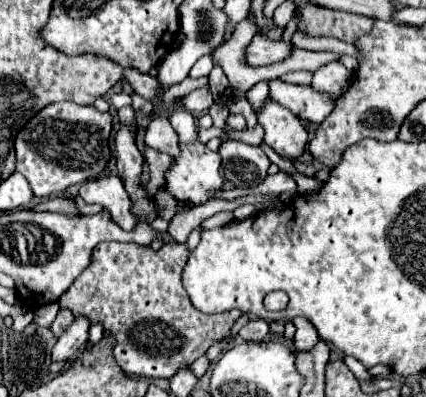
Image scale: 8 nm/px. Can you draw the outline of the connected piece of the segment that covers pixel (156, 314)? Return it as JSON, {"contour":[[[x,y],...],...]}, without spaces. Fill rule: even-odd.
{"contour":[[[99,243],[93,249],[91,263],[87,269],[75,279],[75,283],[61,295],[59,305],[63,309],[69,309],[75,317],[85,317],[91,321],[91,325],[101,323],[105,331],[111,333],[115,345],[113,345],[113,357],[117,365],[127,373],[135,377],[147,377],[147,379],[169,379],[183,363],[193,363],[199,355],[203,355],[215,341],[221,341],[235,319],[239,319],[241,311],[225,311],[219,315],[203,315],[201,311],[195,311],[191,307],[189,295],[181,285],[181,271],[187,263],[189,251],[187,245],[179,243],[165,243],[159,251],[153,251],[151,247],[143,247],[137,243]]]}

